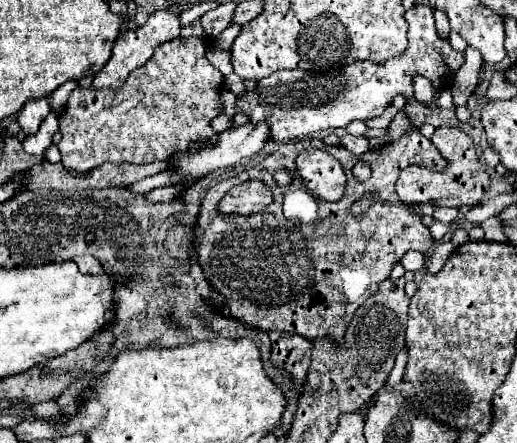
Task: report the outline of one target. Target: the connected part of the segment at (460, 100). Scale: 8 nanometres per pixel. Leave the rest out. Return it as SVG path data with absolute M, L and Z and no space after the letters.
M468 45L466 51L466 61L462 65L462 69L454 75L454 83L452 83L452 97L454 97L454 105L466 105L468 97L476 91L476 81L478 81L478 69L482 65L482 55L478 53L476 47Z

